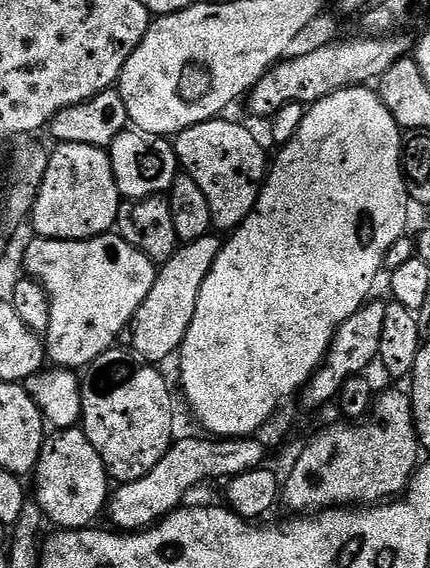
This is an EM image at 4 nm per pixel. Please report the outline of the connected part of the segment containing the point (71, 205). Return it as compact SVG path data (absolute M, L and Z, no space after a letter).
M58 143L55 148L50 151L44 181L38 190L34 210L28 216L29 222L34 222L34 227L38 230L35 232L44 239L94 239L98 235L113 232L118 222L118 210L122 208L124 200L112 173L109 150L71 143Z

